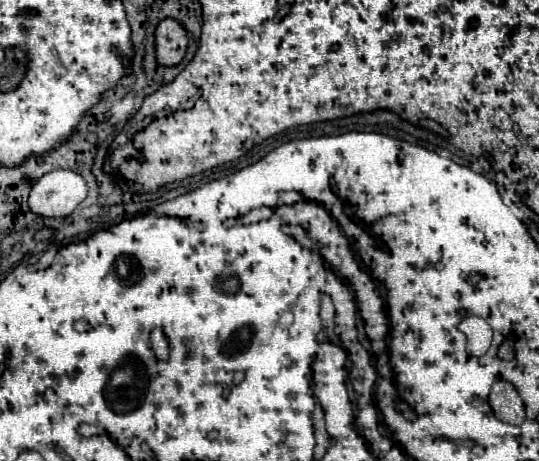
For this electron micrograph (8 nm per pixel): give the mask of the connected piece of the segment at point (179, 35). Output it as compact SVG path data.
M164 19L156 29L156 59L160 65L178 65L188 47L188 33L176 19Z

